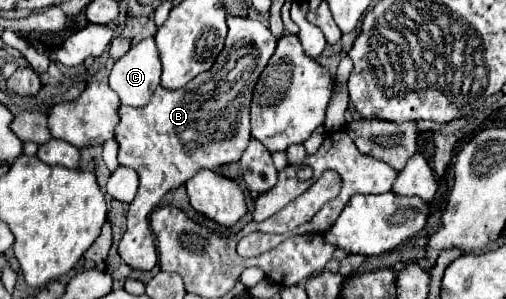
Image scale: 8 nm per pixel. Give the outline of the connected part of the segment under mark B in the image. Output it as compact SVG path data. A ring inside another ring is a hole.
M227 16L229 34L225 48L211 70L199 74L187 88L167 90L157 86L153 98L143 108L121 106L115 140L119 144L119 164L135 168L139 174L139 192L129 205L127 232L119 242L121 258L135 270L153 270L157 262L155 236L149 226L149 214L169 190L183 186L203 168L217 168L239 162L251 140L249 104L255 82L275 52L277 40L259 20Z

